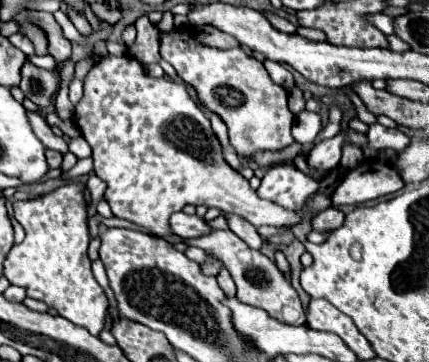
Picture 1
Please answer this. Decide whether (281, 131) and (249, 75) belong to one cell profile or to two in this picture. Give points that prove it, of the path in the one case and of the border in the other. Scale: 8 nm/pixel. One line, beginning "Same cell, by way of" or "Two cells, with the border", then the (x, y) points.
Same cell, by way of (278, 121), (244, 87)

